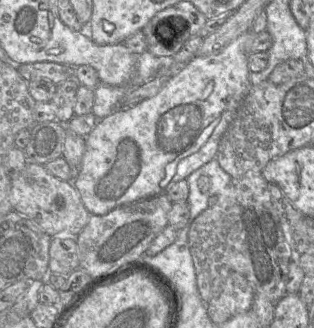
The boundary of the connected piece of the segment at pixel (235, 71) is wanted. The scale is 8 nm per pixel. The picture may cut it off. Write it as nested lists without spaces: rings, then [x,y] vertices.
[[[252,30],[241,34],[219,53],[209,56],[195,56],[190,62],[173,73],[154,97],[148,98],[128,108],[116,109],[113,113],[97,122],[94,129],[85,137],[86,149],[78,172],[72,179],[73,185],[78,190],[81,200],[90,214],[105,215],[118,206],[167,193],[176,182],[186,179],[192,172],[209,161],[216,159],[220,140],[252,86],[250,83],[251,71],[248,67],[248,54],[245,51],[245,45],[251,33]]]

